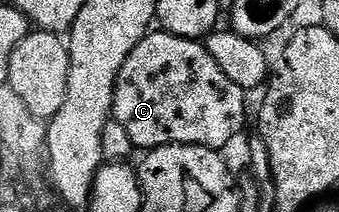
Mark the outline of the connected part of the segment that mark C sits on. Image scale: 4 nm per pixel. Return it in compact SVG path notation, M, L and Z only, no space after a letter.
M153 29L139 45L135 45L135 49L131 49L127 61L123 61L123 69L119 69L112 118L127 129L134 148L145 147L146 152L171 145L222 149L245 127L245 99L246 91L219 69L204 42Z

